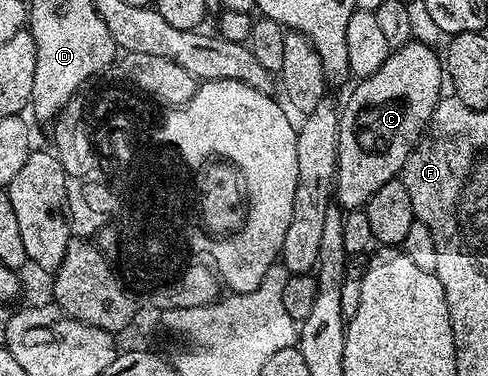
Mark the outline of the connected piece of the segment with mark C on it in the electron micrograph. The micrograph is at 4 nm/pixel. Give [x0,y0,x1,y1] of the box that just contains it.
[335,42,443,210]

